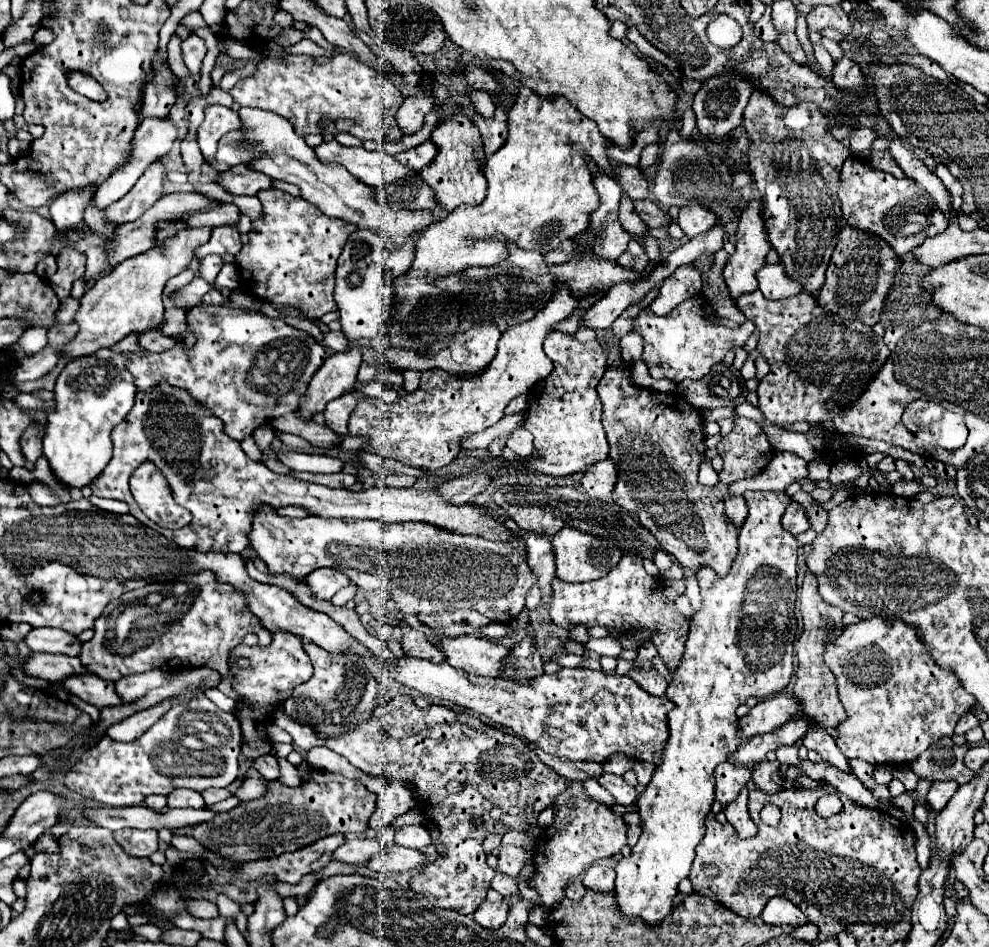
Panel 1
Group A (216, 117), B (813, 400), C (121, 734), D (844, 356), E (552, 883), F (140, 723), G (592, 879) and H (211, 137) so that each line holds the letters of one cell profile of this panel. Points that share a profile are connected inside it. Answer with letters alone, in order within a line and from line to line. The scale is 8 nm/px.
A H
B D
C F
E
G

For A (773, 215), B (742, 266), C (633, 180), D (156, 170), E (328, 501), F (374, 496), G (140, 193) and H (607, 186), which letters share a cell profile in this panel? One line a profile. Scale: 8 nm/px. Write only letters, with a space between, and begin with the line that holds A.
A
B
C
D G
E F
H

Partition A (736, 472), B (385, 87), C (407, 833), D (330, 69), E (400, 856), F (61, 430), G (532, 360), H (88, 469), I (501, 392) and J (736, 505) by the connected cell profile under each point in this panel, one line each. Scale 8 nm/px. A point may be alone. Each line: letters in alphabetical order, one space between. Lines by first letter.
A
B D
C
E
F H
G I
J

